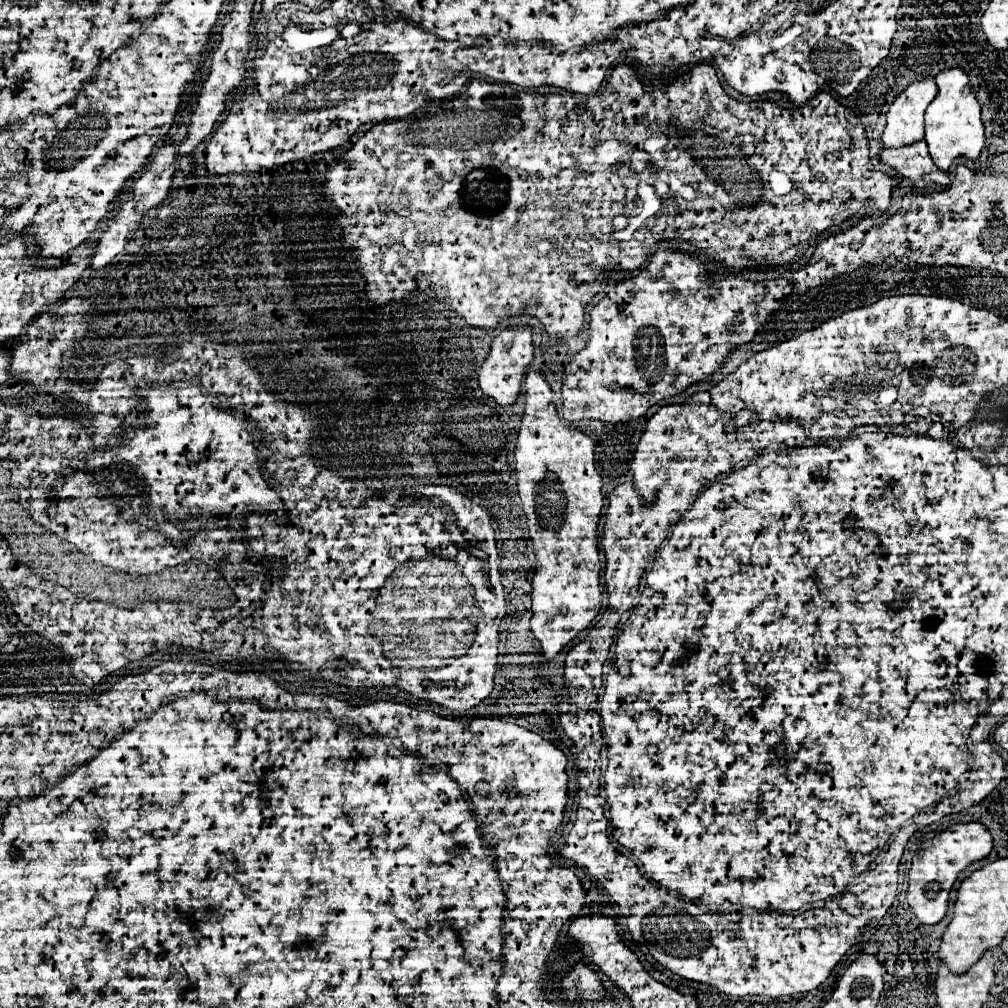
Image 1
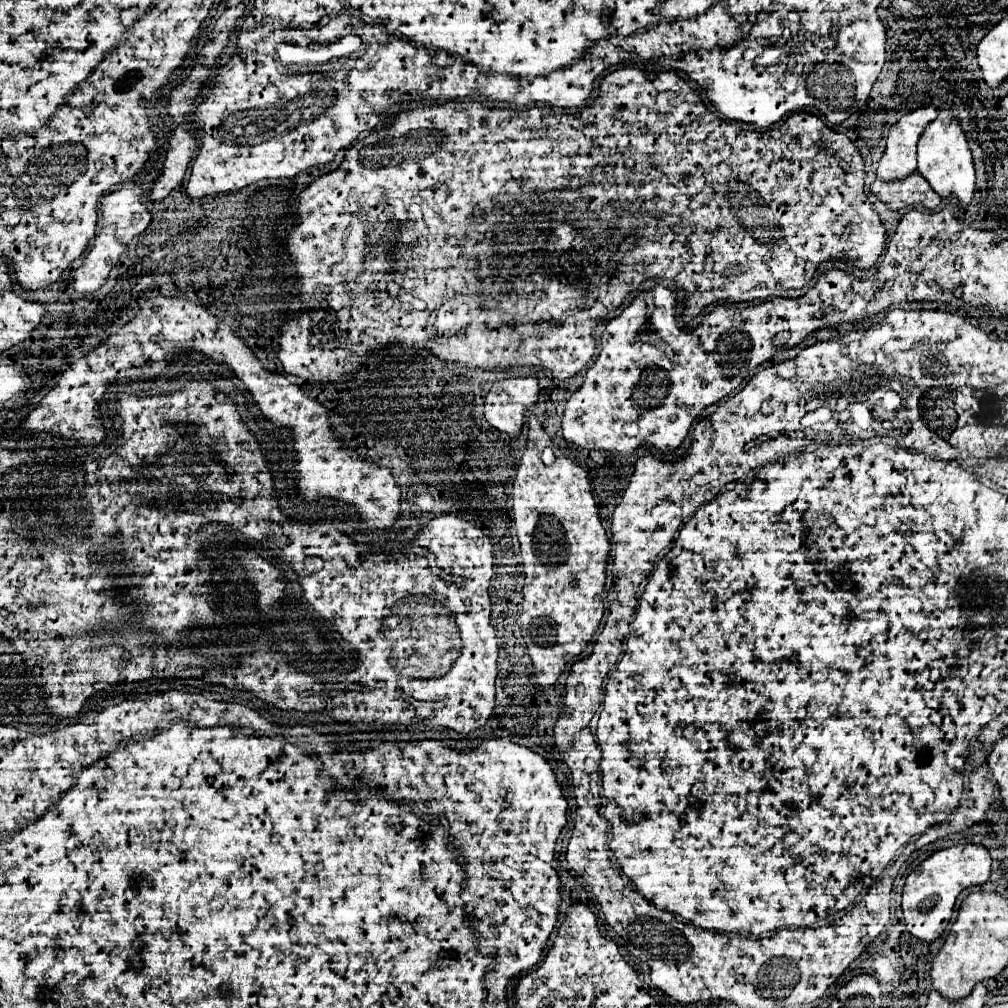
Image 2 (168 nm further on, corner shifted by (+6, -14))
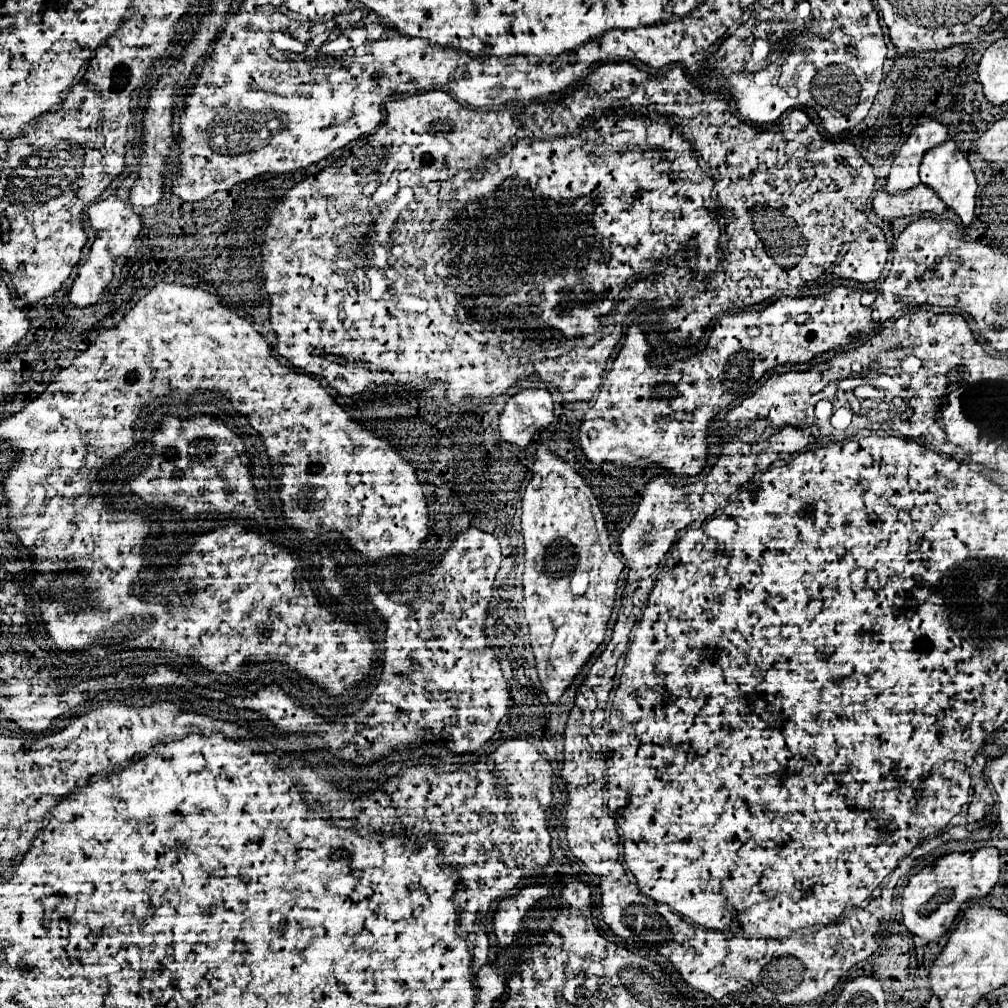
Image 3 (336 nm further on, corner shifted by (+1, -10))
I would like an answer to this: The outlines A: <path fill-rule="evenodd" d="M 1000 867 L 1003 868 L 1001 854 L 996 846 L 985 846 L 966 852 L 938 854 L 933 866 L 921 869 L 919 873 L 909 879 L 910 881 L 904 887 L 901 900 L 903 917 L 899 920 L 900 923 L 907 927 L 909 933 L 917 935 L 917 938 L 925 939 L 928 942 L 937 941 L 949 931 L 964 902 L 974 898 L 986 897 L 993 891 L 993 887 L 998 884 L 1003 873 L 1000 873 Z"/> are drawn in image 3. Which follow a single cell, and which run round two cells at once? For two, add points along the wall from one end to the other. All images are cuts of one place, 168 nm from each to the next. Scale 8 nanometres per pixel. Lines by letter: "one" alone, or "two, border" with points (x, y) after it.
A: one

